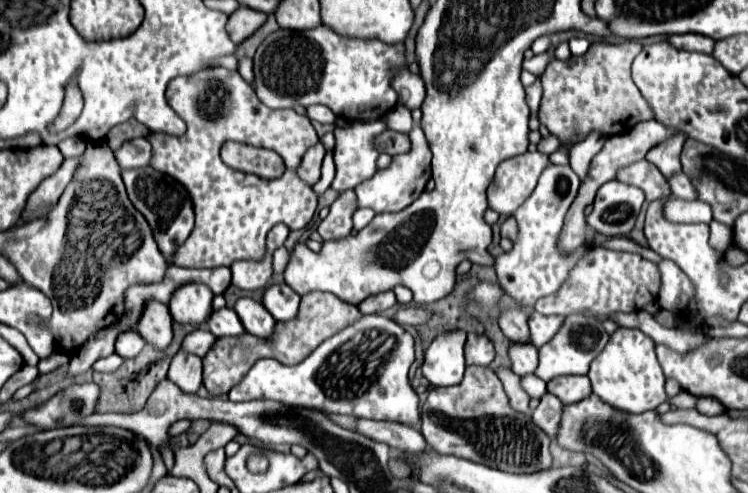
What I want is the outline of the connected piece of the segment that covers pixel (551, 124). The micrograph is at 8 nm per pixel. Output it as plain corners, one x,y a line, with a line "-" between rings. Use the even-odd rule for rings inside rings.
598,41
592,43
580,57
572,55
566,61
550,61
540,77
544,95
538,109
538,121
560,139
562,147
570,147
574,141
586,139
586,135
592,131
612,137
626,133
626,129
640,121
654,119
652,107
630,77
630,65
640,49
642,45
638,41

